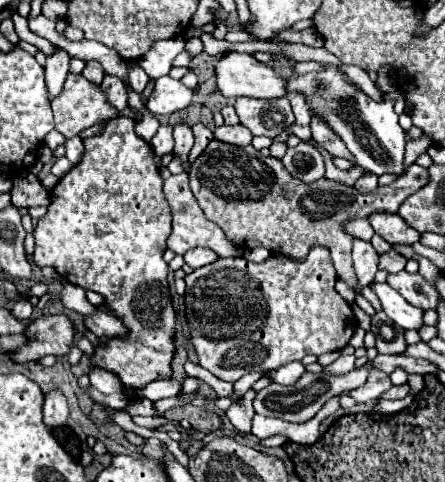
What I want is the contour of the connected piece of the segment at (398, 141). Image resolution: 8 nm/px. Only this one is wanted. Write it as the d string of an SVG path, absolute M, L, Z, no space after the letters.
M324 64L324 70L308 72L308 74L296 74L288 78L286 84L288 94L300 92L308 104L308 108L314 112L314 116L322 116L330 128L342 138L342 142L348 146L348 150L354 154L354 164L362 166L364 170L382 176L386 172L402 174L402 158L404 158L404 136L406 132L398 124L398 114L394 112L392 102L374 102L368 98L360 88L356 88L352 82L348 82L346 74L340 66Z

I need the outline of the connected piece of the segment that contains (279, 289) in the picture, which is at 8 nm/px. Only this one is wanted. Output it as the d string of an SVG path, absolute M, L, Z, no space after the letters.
M314 246L304 260L294 260L282 254L272 254L262 264L248 262L246 258L218 258L216 262L194 270L184 280L190 342L196 350L198 364L220 380L236 382L248 372L276 370L288 362L302 360L306 354L320 356L342 350L356 330L356 318L350 304L334 290L336 270L330 252L324 246Z

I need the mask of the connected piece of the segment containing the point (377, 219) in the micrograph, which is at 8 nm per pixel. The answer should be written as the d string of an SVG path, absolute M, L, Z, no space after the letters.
M372 214L368 220L376 230L376 234L382 236L392 246L394 244L412 245L420 238L420 234L414 228L410 228L398 214Z

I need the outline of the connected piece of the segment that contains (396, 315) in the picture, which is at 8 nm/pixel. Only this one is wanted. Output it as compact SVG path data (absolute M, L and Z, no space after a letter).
M372 282L370 288L376 292L376 296L382 304L382 310L394 324L398 324L400 328L414 328L414 330L418 330L422 326L422 310L408 304L398 290L390 288L390 284Z

